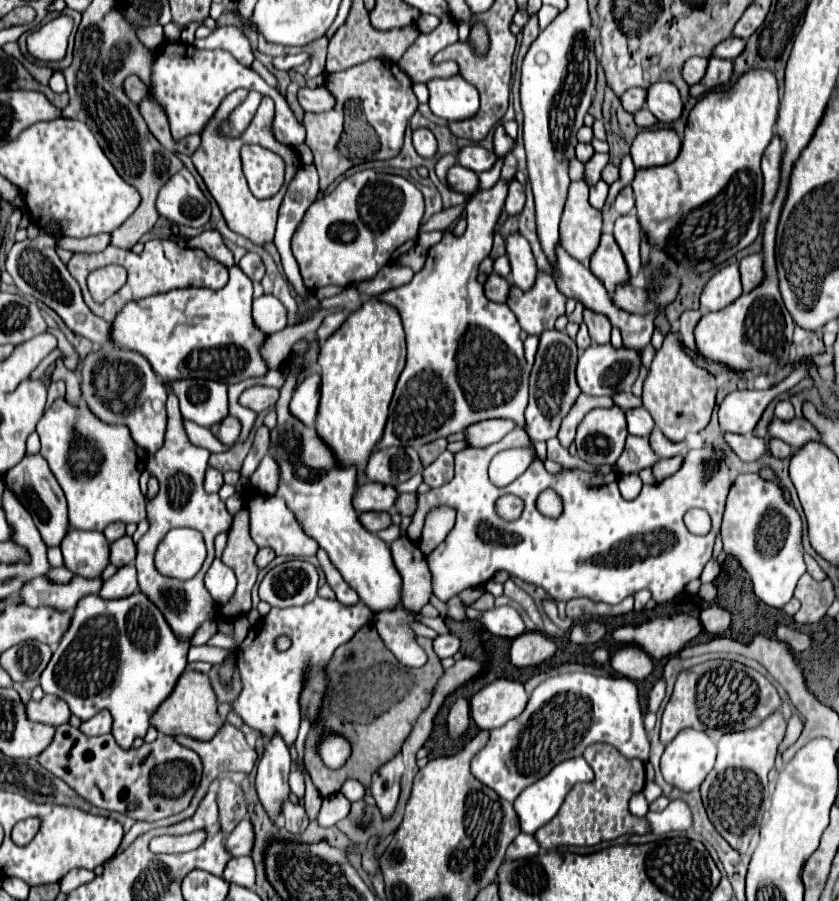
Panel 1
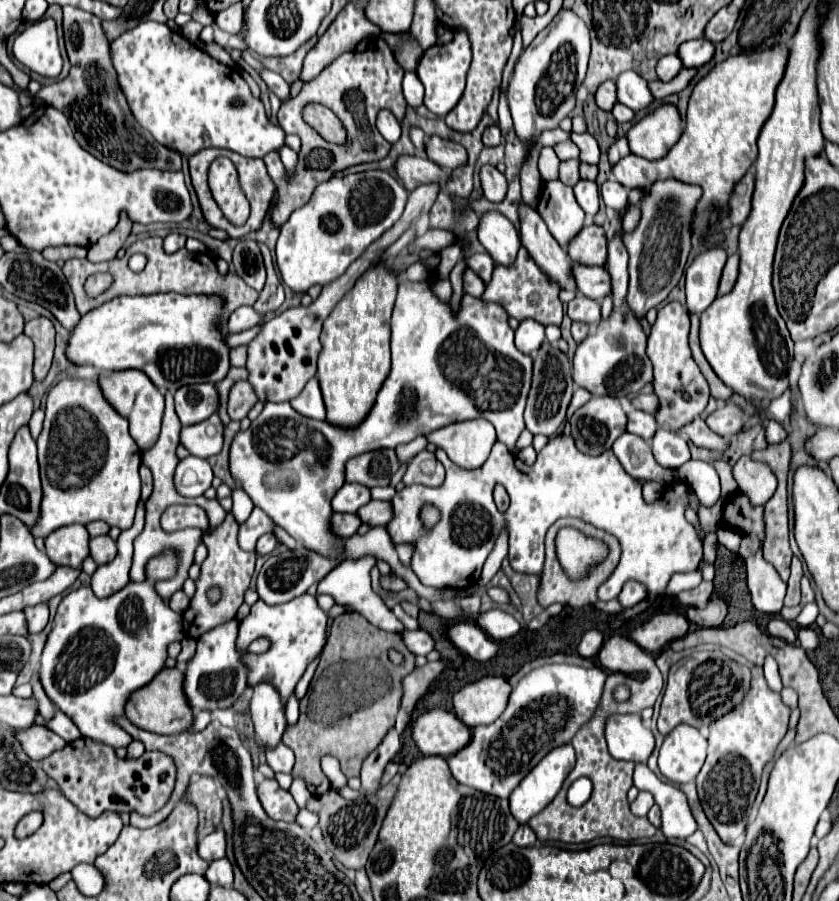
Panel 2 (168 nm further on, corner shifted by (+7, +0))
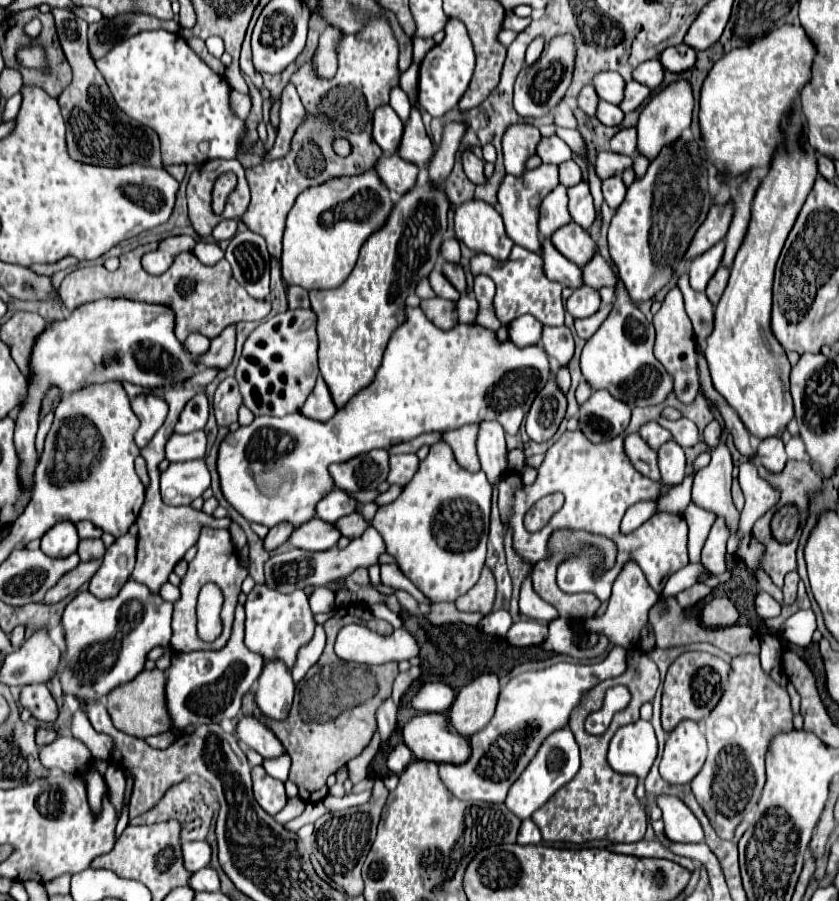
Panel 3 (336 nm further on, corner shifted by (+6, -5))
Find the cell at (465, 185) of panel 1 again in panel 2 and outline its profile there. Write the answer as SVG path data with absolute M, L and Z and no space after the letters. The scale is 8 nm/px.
M399 156L393 168L407 192L419 184L427 184L427 180L439 180L439 176L447 180L447 172L443 172L435 162L419 156Z

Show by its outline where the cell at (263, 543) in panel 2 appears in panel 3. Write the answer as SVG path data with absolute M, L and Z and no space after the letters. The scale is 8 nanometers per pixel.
M280 523L280 525L272 527L270 533L264 537L264 549L266 551L278 549L282 543L288 541L290 535L292 535L292 525L290 523Z

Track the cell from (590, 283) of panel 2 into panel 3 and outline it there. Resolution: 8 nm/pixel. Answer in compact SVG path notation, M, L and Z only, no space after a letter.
M544 239L542 243L542 259L544 259L544 273L548 279L562 283L564 287L578 289L584 285L582 279L582 269L578 265L572 265L564 255L556 253L556 247L552 245L550 239Z

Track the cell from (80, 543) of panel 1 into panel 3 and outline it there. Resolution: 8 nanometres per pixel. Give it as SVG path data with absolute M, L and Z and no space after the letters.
M58 523L56 527L52 527L44 537L42 537L42 551L48 557L68 557L72 553L76 553L80 543L80 537L76 533L76 525L74 523Z

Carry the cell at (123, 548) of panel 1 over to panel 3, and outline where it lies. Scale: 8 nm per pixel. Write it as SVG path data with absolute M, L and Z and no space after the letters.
M84 539L80 541L78 547L78 555L82 561L94 561L94 559L102 559L106 553L106 547L102 543L102 539Z

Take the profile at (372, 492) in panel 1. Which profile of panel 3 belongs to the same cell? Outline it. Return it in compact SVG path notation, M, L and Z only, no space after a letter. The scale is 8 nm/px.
M334 489L316 505L316 517L328 523L336 523L340 517L346 517L358 511L358 505L360 503L348 493L344 493L342 489Z

